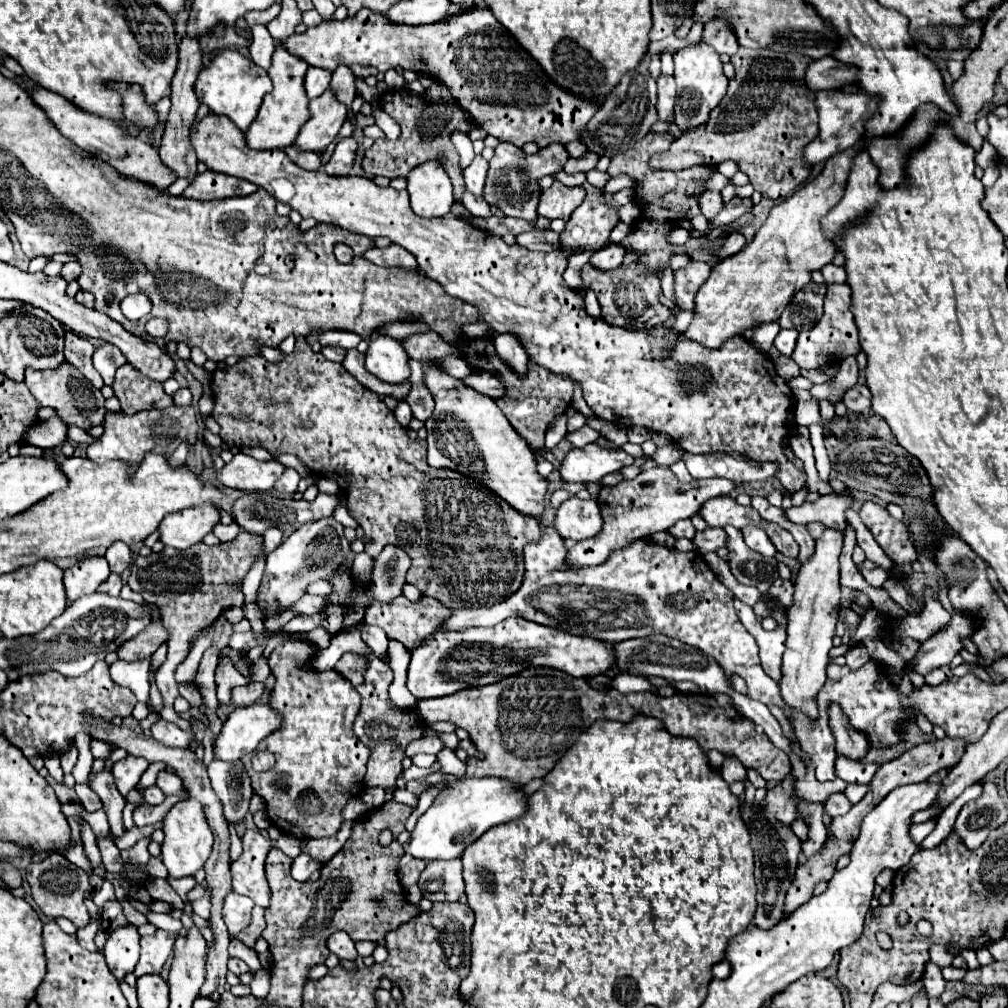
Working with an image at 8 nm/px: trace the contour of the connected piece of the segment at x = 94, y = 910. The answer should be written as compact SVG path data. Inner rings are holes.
M86 899L86 905L88 905L88 909L90 909L92 921L90 921L84 929L78 929L76 937L78 937L78 943L82 943L82 947L86 947L88 951L98 951L98 953L100 953L100 949L94 945L94 935L96 935L96 931L98 931L98 907L94 905L92 899Z

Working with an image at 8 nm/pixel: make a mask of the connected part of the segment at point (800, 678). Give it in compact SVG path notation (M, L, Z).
M826 529L820 539L816 539L814 555L804 561L794 579L794 601L788 607L788 639L782 661L780 695L784 703L798 713L804 713L810 721L818 719L816 695L826 683L826 665L830 661L828 653L834 647L832 639L836 635L838 607L840 607L840 557L842 533L838 529Z

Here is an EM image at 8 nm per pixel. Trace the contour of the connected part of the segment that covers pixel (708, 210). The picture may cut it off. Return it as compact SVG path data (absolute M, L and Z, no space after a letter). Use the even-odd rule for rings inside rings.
M712 191L702 193L702 195L698 197L698 205L700 205L700 211L702 211L702 215L704 215L706 219L714 219L714 217L720 213L720 209L724 207L720 193L712 193Z

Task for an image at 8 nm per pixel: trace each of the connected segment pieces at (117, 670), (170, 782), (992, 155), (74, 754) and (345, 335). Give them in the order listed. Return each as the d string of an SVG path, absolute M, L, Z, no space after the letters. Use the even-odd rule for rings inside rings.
M150 659L134 661L134 663L116 661L110 667L110 675L112 675L114 683L132 689L134 695L140 701L146 703L148 701L148 693L150 693L150 687L148 687L148 665L150 665Z
M162 769L162 771L158 773L158 781L156 781L156 785L158 785L166 795L178 795L178 797L182 797L182 799L188 797L188 793L186 793L186 789L184 789L180 777L168 773L166 769Z
M985 141L981 150L976 153L975 163L982 169L986 169L996 164L996 157L996 149L994 149L990 143Z
M70 741L68 747L60 753L60 761L62 761L64 773L72 773L72 767L76 765L76 759L78 759L78 747L76 747L74 741Z
M324 331L318 339L318 343L322 347L342 347L342 349L354 349L362 339L358 339L358 335L348 333L348 331Z

